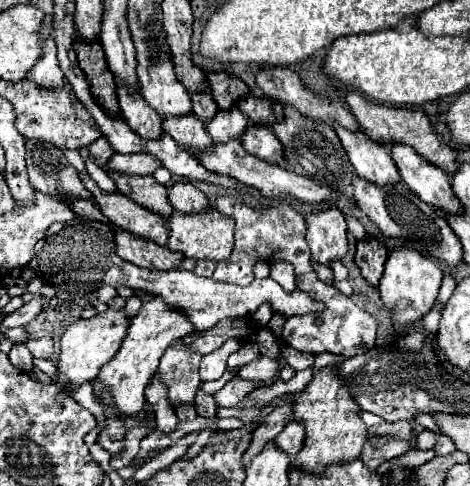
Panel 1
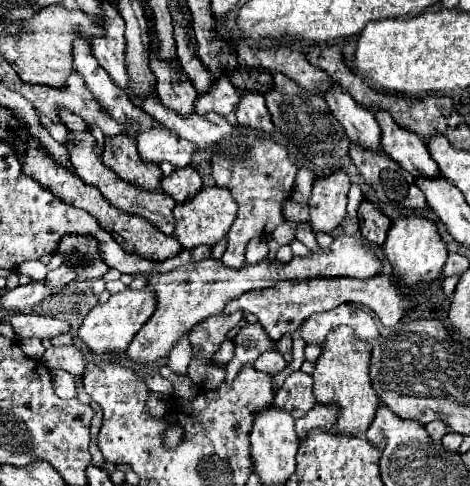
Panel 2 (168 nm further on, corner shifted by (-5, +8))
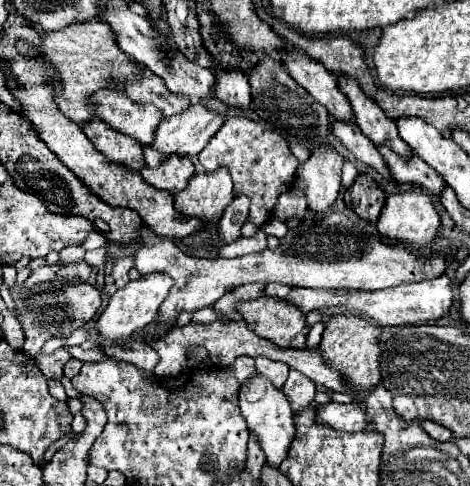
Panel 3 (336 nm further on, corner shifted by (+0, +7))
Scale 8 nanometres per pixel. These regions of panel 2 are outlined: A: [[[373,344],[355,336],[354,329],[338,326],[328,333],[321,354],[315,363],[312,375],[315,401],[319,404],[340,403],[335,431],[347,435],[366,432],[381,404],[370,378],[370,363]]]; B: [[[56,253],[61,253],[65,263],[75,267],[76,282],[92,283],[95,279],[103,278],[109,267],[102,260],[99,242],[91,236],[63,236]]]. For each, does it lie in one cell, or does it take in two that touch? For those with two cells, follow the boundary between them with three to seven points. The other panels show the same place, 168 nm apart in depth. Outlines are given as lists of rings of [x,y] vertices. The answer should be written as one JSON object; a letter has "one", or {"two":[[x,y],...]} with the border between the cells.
{"A":"one","B":"one"}

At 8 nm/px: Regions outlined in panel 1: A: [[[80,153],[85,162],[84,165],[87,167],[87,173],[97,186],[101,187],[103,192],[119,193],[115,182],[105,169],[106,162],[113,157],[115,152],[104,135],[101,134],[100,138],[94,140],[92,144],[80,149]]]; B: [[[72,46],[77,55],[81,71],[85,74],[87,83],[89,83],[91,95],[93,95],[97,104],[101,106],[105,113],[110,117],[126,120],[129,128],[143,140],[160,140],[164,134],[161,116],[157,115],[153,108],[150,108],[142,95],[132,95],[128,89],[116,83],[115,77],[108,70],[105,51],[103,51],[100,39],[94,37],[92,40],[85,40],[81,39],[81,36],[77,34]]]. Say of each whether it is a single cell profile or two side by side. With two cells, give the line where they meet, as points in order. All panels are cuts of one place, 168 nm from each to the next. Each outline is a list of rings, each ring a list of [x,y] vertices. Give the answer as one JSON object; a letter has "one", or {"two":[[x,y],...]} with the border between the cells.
{"A":{"two":[[84,149],[93,159],[104,169]]},"B":{"two":[[117,84],[117,103],[122,118]]}}

